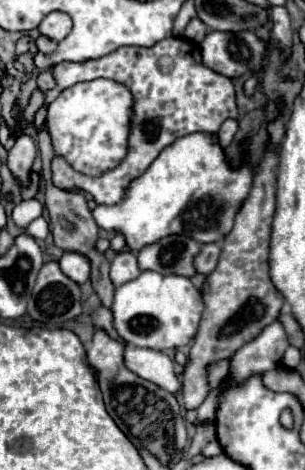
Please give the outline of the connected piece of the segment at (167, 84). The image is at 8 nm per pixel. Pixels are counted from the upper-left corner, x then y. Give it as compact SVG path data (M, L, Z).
M166 37L154 47L120 47L106 57L86 63L60 63L52 69L56 87L44 95L44 105L36 113L36 131L46 131L48 105L68 87L80 81L92 81L98 77L118 81L126 85L134 97L134 115L128 135L128 153L118 167L102 173L100 177L88 177L72 169L64 157L52 159L52 183L64 191L84 191L92 195L98 205L114 205L124 199L126 187L132 179L140 177L160 151L172 145L176 139L202 131L218 133L220 125L232 117L238 117L236 91L228 77L208 69L200 61L200 47L184 37Z

